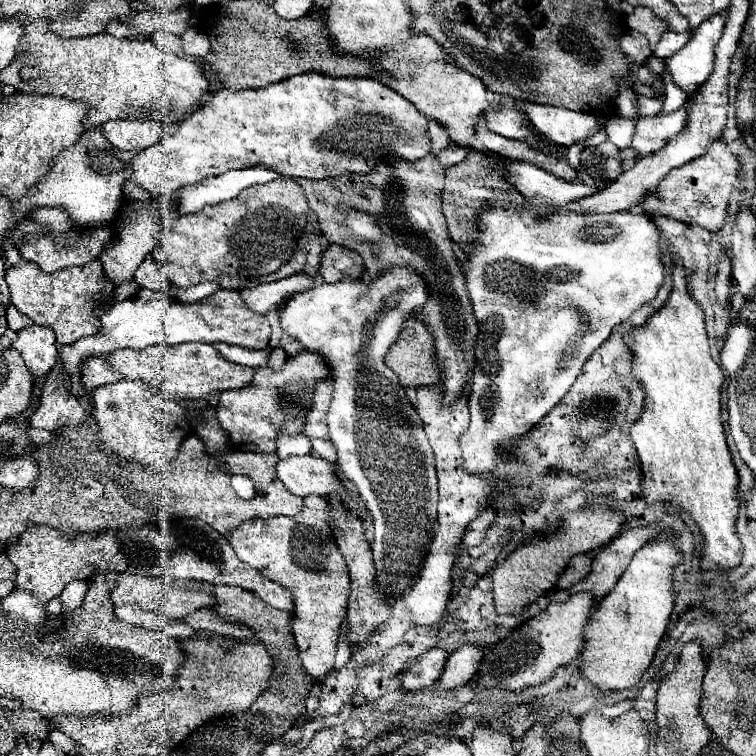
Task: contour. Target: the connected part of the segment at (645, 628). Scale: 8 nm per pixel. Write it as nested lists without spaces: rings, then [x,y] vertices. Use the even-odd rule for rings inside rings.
[[[658,532],[650,544],[636,552],[616,588],[604,596],[604,600],[600,600],[598,608],[592,612],[584,630],[586,644],[580,658],[580,670],[604,694],[634,686],[650,666],[654,650],[666,634],[666,626],[674,610],[676,592],[672,588],[672,574],[682,558],[684,554],[678,546],[676,532]]]

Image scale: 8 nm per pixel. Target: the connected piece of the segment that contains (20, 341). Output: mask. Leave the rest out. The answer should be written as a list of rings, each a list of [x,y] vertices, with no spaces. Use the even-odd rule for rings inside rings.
[[[30,326],[18,332],[18,338],[12,344],[24,358],[26,364],[32,364],[32,380],[44,378],[48,370],[56,364],[56,342],[54,332],[48,326]]]

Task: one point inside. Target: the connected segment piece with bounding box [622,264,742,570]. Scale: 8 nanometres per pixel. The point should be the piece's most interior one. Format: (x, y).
(679, 437)

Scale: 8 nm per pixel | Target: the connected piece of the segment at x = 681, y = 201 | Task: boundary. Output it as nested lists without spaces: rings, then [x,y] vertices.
[[[716,140],[708,152],[692,162],[686,162],[680,168],[674,168],[656,188],[652,196],[648,196],[642,206],[650,212],[676,218],[686,224],[698,224],[710,232],[718,232],[724,224],[728,198],[738,182],[740,176],[740,162],[738,158],[726,148],[722,140]]]

